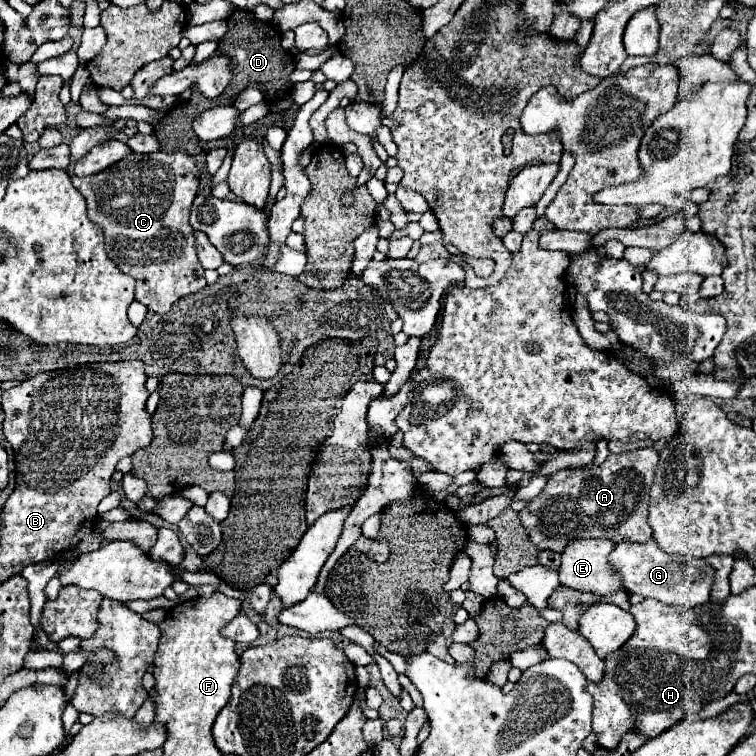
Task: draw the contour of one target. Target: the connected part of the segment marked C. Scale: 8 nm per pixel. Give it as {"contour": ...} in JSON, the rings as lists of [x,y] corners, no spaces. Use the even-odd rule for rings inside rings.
{"contour":[[[176,150],[154,154],[130,152],[126,158],[98,174],[72,178],[74,186],[86,198],[88,218],[104,230],[106,252],[110,260],[120,268],[120,272],[136,280],[136,300],[158,314],[166,314],[176,300],[194,294],[206,286],[204,268],[196,258],[194,230],[188,224],[190,206],[198,192],[198,176],[200,172],[196,160],[186,150]]]}

